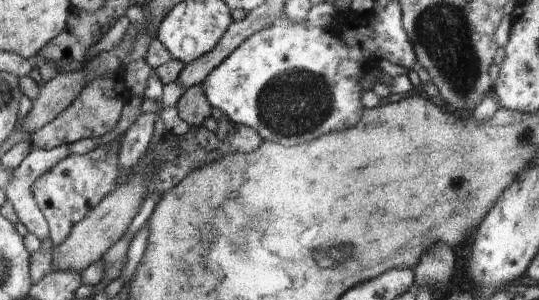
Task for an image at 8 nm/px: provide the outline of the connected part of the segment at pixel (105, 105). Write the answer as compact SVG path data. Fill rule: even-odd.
M125 65L113 73L103 74L91 79L82 89L80 95L73 99L73 102L60 112L50 123L42 126L33 136L31 143L34 148L51 150L59 145L71 144L81 139L98 139L103 134L113 134L117 128L122 113L122 108L131 100L131 90L125 86L123 78L120 80L115 76L123 76Z

